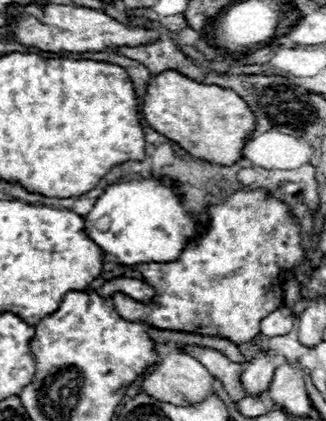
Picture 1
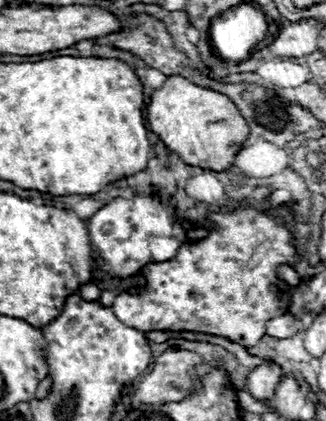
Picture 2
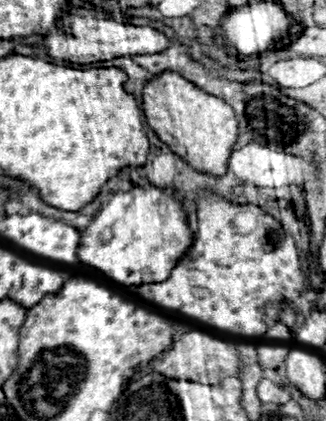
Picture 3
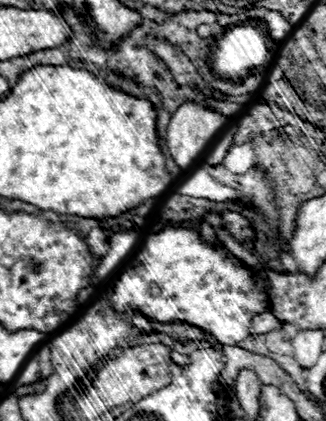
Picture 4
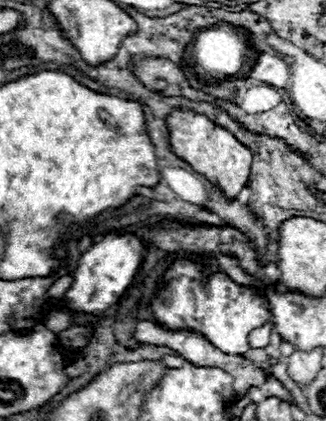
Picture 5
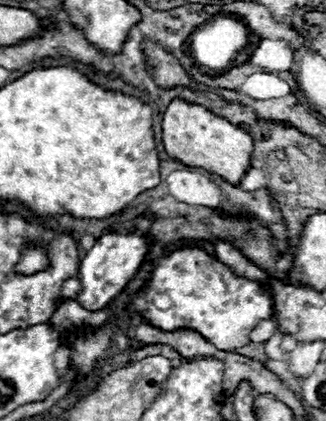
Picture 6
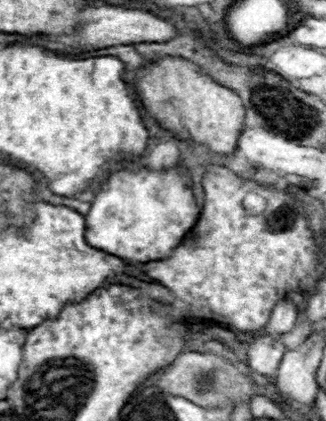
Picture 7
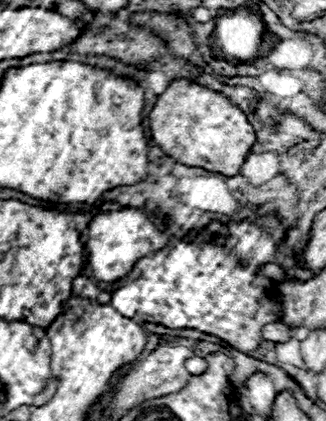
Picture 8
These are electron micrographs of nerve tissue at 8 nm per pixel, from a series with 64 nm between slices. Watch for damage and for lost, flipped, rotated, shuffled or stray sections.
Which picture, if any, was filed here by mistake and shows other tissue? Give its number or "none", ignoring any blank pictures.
none

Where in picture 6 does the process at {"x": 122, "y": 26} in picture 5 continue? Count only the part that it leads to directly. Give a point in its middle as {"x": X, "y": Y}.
{"x": 107, "y": 19}

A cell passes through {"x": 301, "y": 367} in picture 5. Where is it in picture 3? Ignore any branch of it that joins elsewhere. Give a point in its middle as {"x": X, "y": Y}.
{"x": 314, "y": 333}

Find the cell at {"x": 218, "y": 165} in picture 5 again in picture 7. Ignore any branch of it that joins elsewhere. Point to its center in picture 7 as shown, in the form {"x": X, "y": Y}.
{"x": 176, "y": 92}

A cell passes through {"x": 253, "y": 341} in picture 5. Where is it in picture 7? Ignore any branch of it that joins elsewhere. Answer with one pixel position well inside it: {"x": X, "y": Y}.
{"x": 284, "y": 316}

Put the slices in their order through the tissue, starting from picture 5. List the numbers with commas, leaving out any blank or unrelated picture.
5, 6, 4, 8, 2, 1, 3, 7

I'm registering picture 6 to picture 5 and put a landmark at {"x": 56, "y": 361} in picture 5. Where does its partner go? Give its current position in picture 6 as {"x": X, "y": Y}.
{"x": 54, "y": 362}

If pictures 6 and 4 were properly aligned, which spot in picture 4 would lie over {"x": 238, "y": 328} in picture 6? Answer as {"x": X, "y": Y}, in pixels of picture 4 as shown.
{"x": 234, "y": 322}

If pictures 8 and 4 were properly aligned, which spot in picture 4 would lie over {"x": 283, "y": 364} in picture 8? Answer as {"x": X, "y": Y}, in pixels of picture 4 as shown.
{"x": 273, "y": 353}

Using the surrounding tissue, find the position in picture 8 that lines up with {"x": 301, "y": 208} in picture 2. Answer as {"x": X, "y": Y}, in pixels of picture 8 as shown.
{"x": 298, "y": 211}

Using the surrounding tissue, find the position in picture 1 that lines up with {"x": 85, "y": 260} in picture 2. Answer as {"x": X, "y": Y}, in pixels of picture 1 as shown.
{"x": 84, "y": 257}

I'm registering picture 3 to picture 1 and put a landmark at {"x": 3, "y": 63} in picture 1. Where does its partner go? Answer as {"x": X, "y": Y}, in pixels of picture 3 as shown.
{"x": 4, "y": 71}

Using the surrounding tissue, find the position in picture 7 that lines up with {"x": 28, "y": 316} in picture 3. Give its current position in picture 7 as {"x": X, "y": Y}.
{"x": 31, "y": 335}

